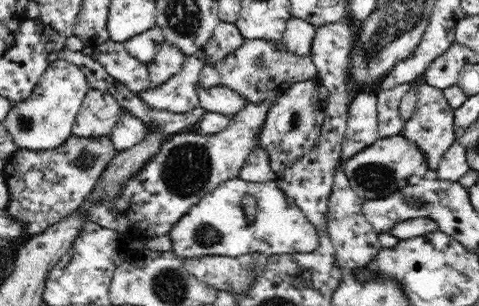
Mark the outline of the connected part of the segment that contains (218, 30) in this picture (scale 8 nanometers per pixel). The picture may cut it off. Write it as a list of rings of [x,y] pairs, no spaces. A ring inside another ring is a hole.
[[[220,21],[213,30],[211,39],[201,47],[205,63],[215,65],[225,59],[243,43],[243,36],[234,23]]]

